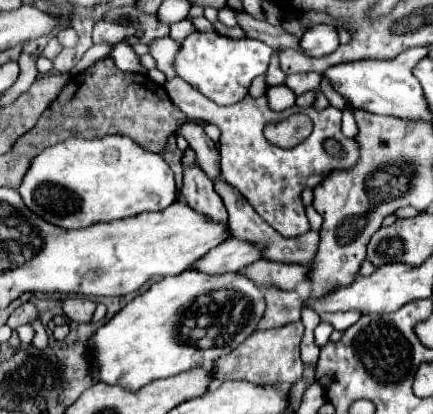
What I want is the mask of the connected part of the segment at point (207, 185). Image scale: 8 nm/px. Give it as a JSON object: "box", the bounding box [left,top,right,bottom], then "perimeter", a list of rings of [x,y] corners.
{"box":[181,164,229,224],"perimeter":[[[193,164],[191,168],[183,168],[181,194],[195,212],[207,216],[213,222],[227,224],[229,216],[221,202],[221,196],[217,196],[213,182],[203,174],[203,170],[197,164]]]}

